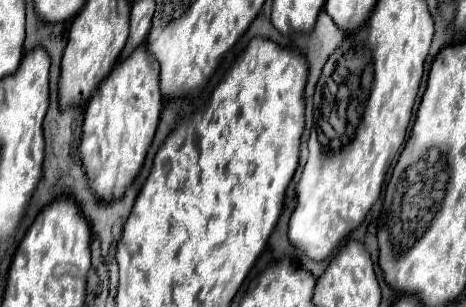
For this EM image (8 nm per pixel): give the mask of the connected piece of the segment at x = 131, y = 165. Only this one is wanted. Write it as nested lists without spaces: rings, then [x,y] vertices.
[[[142,44],[132,56],[118,60],[112,72],[100,82],[92,94],[82,126],[82,164],[94,194],[106,202],[122,198],[124,190],[138,176],[148,146],[152,144],[162,110],[162,94],[158,82],[158,64]]]

